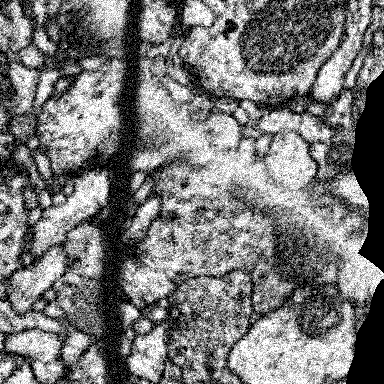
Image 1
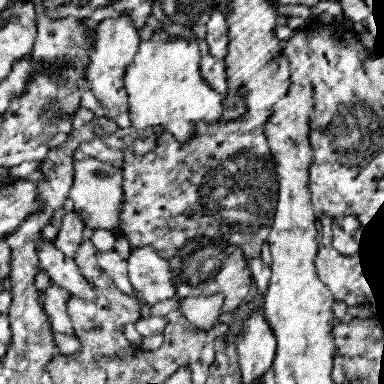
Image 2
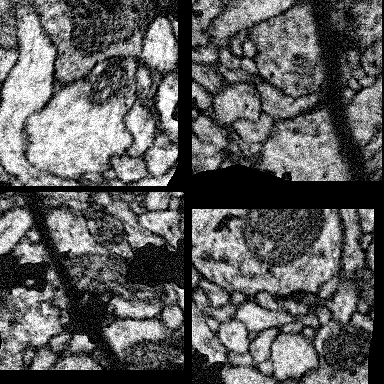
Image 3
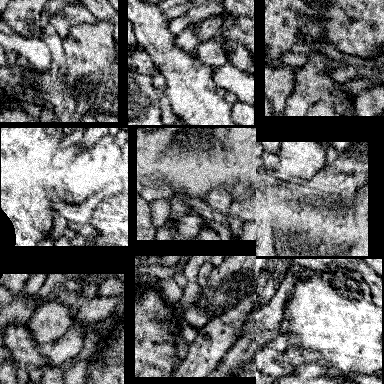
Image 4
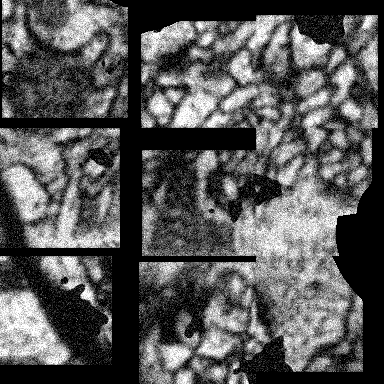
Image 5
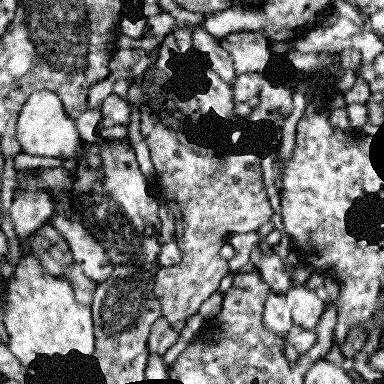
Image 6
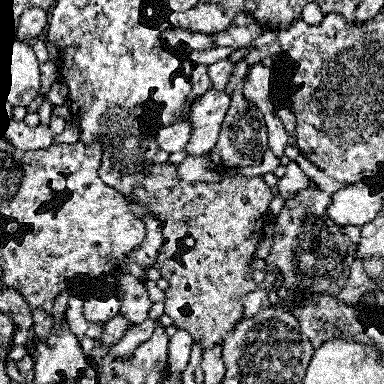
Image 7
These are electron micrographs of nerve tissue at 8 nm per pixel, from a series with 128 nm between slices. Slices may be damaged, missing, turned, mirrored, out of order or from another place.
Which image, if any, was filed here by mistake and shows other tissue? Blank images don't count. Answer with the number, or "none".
2

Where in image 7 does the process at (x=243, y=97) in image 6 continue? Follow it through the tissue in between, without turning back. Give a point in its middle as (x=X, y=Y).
(x=172, y=139)

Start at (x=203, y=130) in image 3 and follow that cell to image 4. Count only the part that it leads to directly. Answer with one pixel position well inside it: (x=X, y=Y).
(x=7, y=374)

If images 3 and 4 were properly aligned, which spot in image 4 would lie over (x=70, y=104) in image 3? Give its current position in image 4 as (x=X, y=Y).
(x=319, y=290)

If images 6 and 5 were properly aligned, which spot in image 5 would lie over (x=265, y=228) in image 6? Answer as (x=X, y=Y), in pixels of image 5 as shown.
(x=233, y=323)

